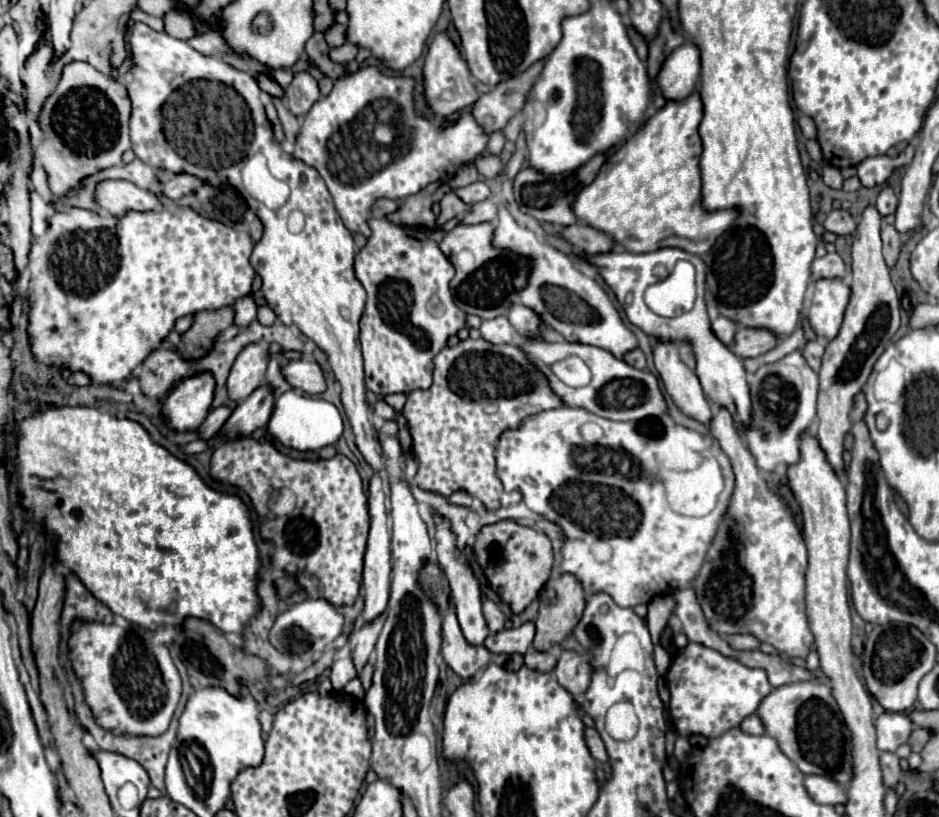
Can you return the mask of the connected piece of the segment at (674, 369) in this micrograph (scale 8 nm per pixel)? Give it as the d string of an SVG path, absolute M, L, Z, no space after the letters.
M653 339L653 359L655 367L665 383L667 393L673 403L689 417L709 423L711 405L701 389L701 383L693 369L689 369L681 359L675 343Z

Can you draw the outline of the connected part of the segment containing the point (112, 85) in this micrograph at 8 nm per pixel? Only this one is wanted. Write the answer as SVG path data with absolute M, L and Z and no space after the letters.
M81 61L63 67L61 81L39 117L43 143L37 149L55 197L69 195L83 179L103 169L123 165L121 155L131 147L129 119L131 101L127 99L127 89L117 79L105 77Z

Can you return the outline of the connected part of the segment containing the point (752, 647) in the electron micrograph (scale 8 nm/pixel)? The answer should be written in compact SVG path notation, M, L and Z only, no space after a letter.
M729 635L727 643L739 651L757 651L759 649L759 639L755 639L753 635Z

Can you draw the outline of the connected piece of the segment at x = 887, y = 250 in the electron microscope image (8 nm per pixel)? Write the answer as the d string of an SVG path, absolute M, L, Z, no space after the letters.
M883 225L881 239L883 239L883 259L885 259L887 267L893 269L897 263L899 251L901 251L901 235L891 225Z

